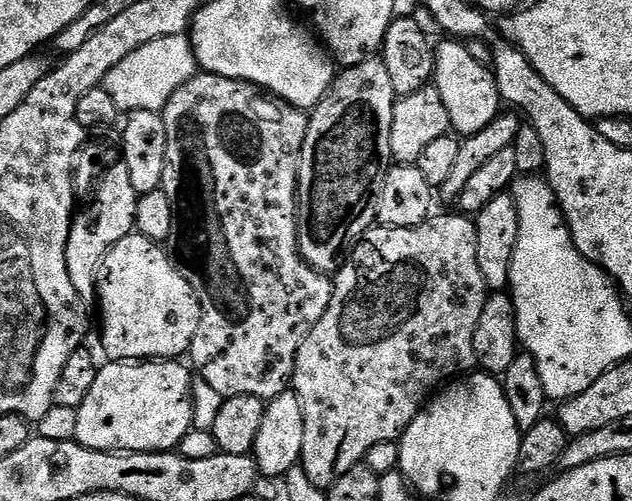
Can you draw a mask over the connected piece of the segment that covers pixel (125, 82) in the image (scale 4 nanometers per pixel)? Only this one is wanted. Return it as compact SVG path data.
M187 36L163 37L154 39L154 43L146 43L146 47L138 47L138 51L126 55L122 63L118 63L108 72L102 88L122 111L145 109L160 113L174 95L174 91L178 91L178 87L195 77L197 72L191 40Z

